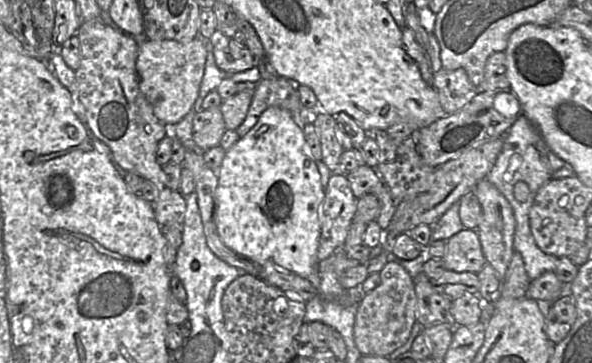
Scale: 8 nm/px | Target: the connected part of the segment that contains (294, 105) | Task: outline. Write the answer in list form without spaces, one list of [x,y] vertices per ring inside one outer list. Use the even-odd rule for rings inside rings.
[[[280,76],[261,79],[254,88],[254,95],[246,118],[235,130],[240,137],[244,136],[257,123],[264,110],[271,106],[281,107],[290,112],[292,117],[302,125],[312,118],[312,114],[301,103],[296,80]]]

